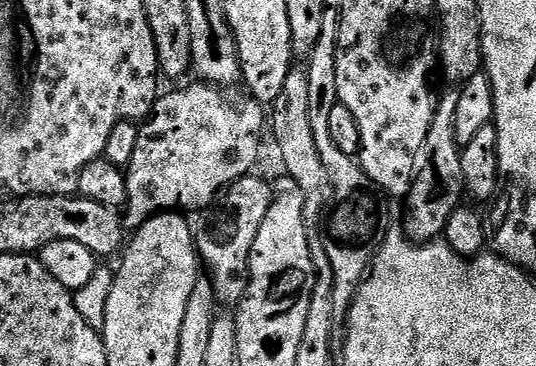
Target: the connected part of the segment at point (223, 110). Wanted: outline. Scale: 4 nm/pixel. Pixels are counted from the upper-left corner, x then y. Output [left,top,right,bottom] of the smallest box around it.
[122,81,268,229]

